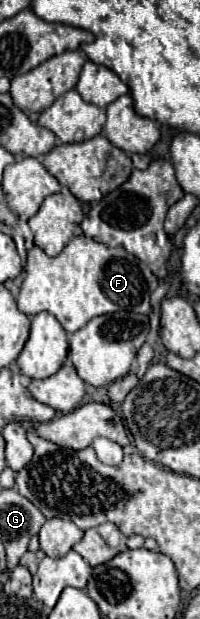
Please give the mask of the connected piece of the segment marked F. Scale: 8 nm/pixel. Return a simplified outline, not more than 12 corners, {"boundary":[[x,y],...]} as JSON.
{"boundary":[[74,237],[28,251],[16,299],[74,333],[150,311],[158,279],[124,247]]}

